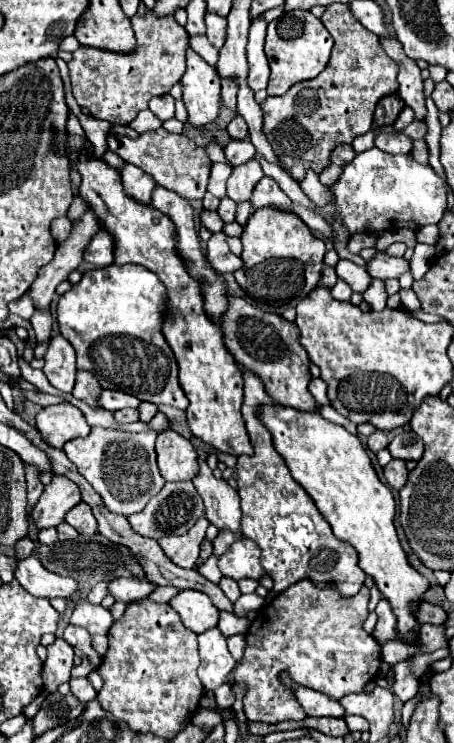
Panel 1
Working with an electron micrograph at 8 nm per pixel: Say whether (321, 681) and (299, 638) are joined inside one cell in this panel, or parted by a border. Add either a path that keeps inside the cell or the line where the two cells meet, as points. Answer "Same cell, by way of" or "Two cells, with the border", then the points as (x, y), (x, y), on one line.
Same cell, by way of (324, 672)

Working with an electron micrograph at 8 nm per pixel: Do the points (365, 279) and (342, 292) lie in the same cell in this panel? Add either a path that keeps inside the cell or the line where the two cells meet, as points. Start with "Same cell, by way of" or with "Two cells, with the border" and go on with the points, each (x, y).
Two cells, with the border (339, 278), (342, 279), (342, 281), (345, 281), (350, 286), (350, 289), (352, 289), (353, 292)

